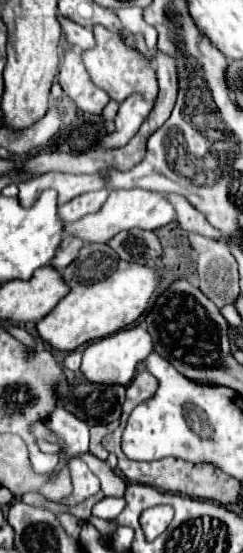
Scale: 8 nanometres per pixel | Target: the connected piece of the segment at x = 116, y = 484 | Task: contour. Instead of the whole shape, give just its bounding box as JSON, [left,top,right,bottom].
[82,454,126,498]

